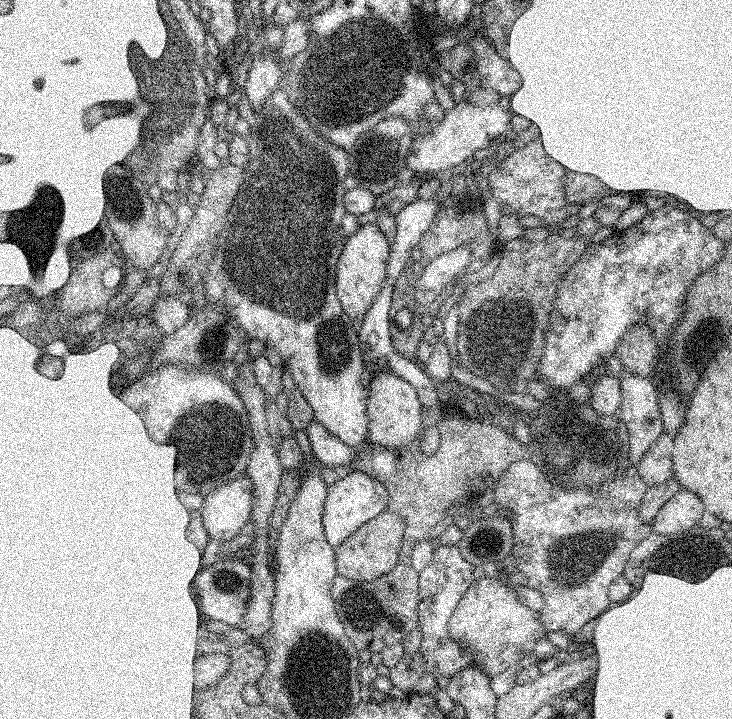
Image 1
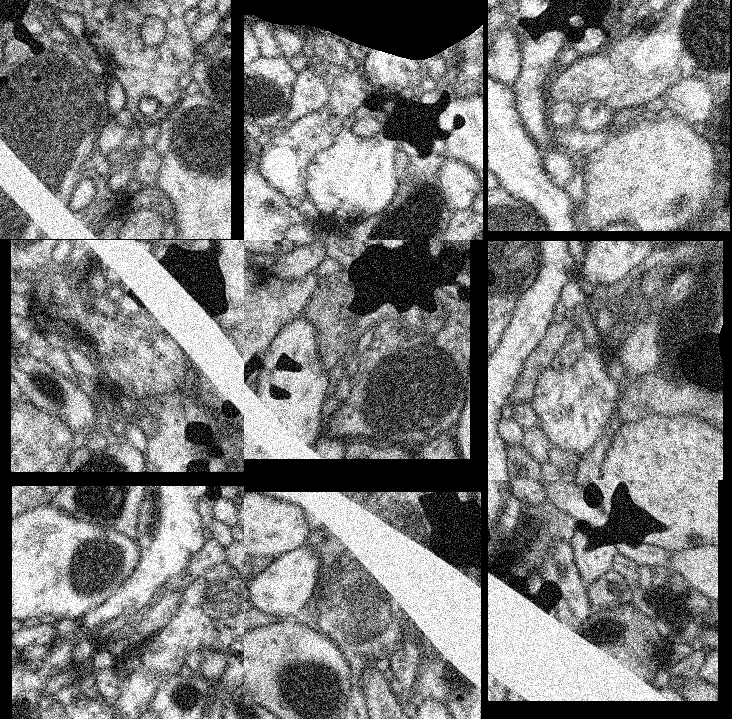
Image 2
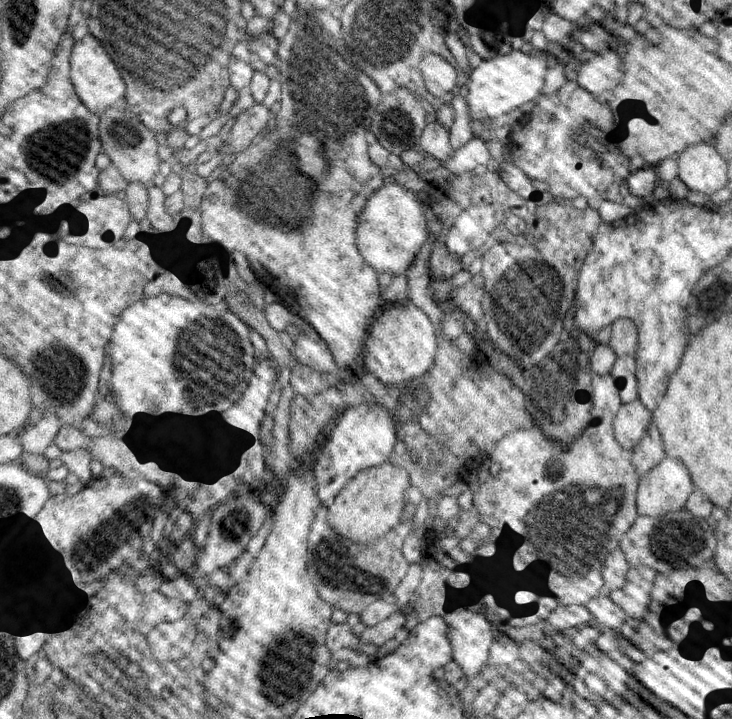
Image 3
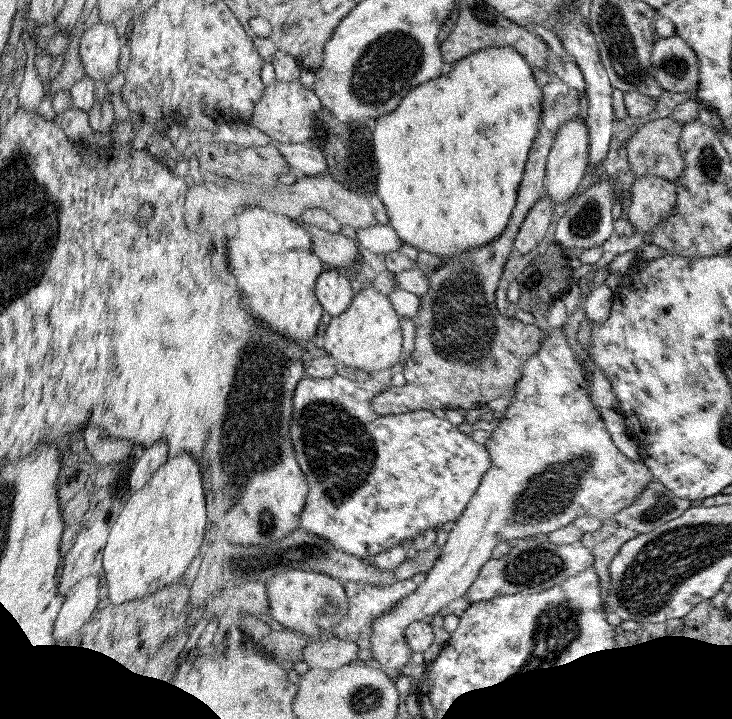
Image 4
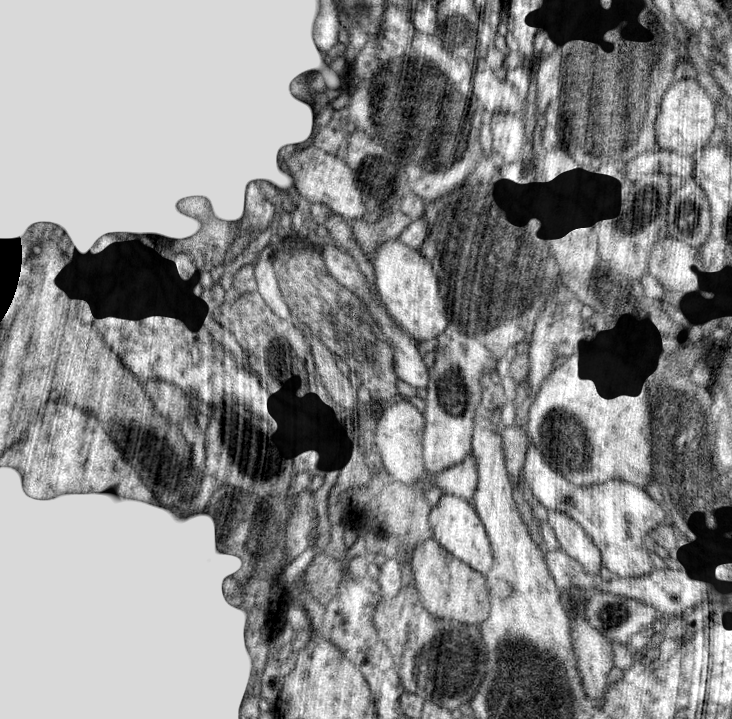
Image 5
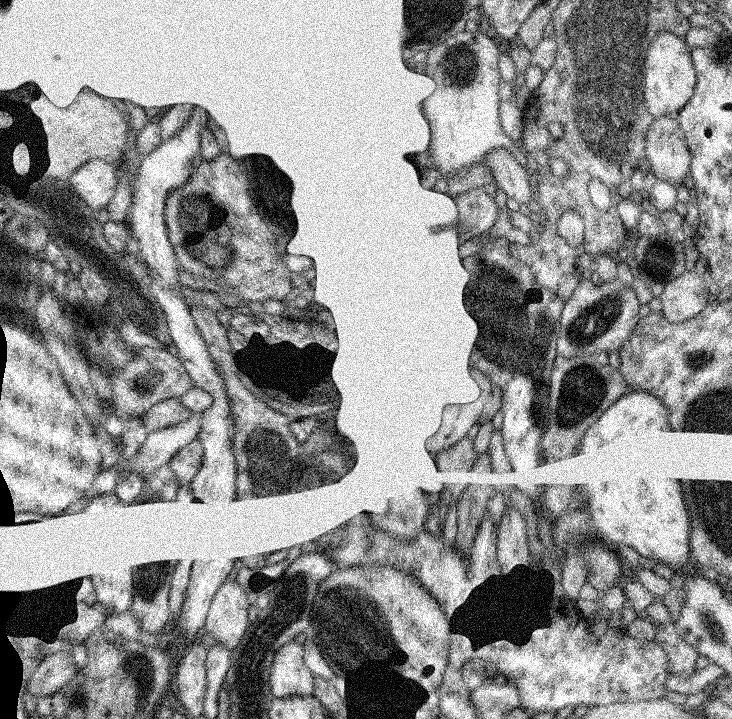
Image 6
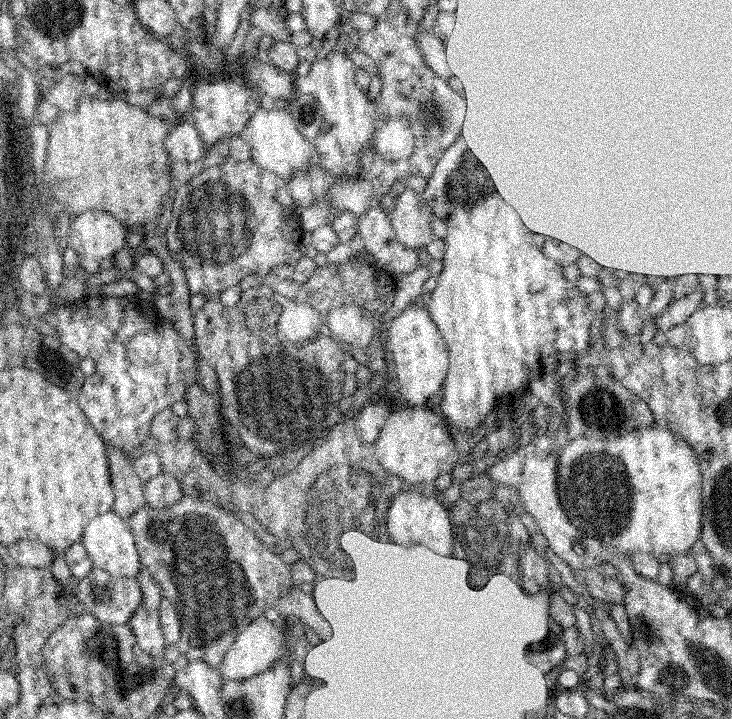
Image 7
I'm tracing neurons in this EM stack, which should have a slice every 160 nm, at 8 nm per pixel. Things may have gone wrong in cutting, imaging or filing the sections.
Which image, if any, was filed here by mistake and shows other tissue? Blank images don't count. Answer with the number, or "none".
4

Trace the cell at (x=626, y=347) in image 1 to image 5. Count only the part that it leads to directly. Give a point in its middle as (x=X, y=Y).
(x=171, y=402)

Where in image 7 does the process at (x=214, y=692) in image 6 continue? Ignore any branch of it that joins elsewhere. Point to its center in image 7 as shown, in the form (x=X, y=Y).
(x=202, y=683)

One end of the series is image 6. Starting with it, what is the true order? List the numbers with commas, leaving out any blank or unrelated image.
6, 2, 7, 3, 1, 5

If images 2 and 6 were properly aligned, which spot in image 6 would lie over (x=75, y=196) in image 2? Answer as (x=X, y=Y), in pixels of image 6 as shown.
(x=567, y=125)

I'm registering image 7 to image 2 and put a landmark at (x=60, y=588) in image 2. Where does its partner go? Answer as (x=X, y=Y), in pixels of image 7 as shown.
(x=638, y=525)

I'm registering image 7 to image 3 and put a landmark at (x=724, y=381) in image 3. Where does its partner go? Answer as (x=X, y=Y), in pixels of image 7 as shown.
(x=57, y=446)

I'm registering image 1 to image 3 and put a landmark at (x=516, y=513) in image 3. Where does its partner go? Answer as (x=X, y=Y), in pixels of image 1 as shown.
(x=527, y=544)

